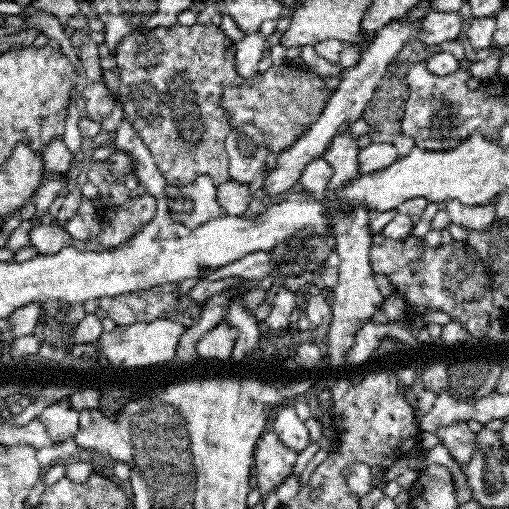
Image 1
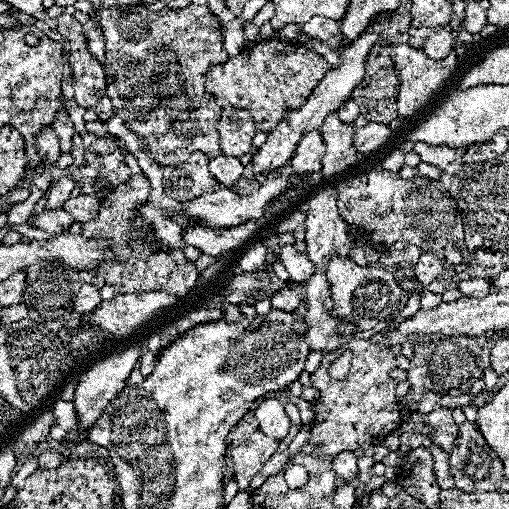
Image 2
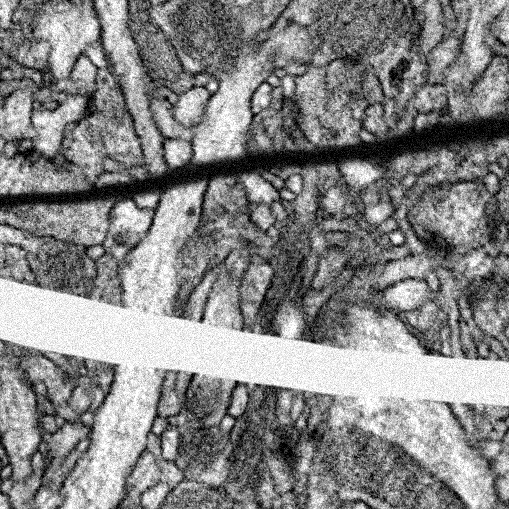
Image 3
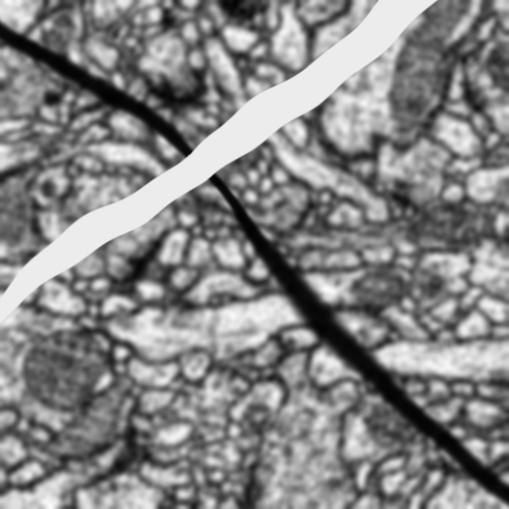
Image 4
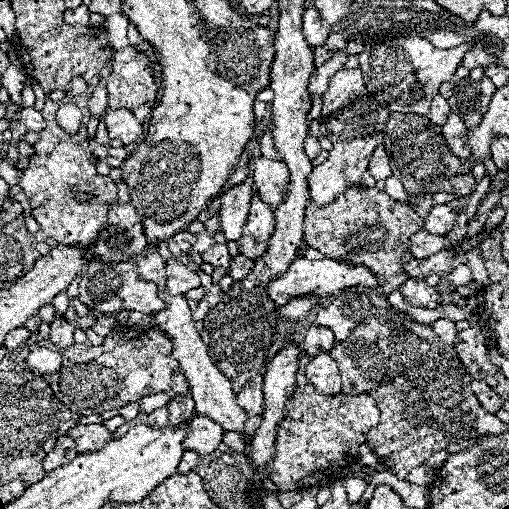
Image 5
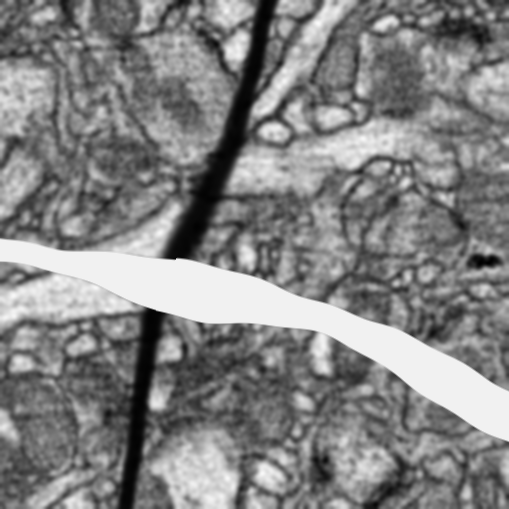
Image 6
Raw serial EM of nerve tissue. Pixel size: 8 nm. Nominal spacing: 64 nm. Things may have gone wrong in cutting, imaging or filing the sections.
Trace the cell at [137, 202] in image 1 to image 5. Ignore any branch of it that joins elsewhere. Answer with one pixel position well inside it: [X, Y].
[362, 225]

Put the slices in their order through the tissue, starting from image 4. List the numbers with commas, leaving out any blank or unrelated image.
4, 3, 6, 1, 2, 5

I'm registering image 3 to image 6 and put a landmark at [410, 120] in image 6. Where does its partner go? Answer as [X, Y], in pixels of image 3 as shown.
[246, 44]

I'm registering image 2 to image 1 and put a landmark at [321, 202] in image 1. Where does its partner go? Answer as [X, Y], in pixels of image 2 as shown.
[314, 172]

